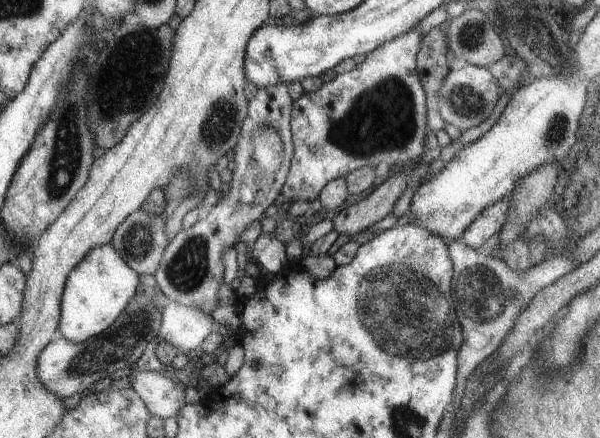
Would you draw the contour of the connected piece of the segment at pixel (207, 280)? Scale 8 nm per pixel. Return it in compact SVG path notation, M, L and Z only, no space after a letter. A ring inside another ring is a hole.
M292 81L258 88L257 93L249 100L247 116L242 124L240 137L234 149L235 159L231 183L226 187L226 191L220 193L218 202L212 210L203 212L194 225L180 230L164 250L154 276L155 288L163 293L168 302L198 307L204 313L212 313L217 305L220 305L218 289L220 289L221 284L224 284L225 269L222 262L224 251L227 248L235 247L238 243L238 237L248 229L248 225L254 225L256 221L264 217L266 209L280 195L290 165L292 165L294 144L290 121L293 99L289 93L290 85L292 85Z

